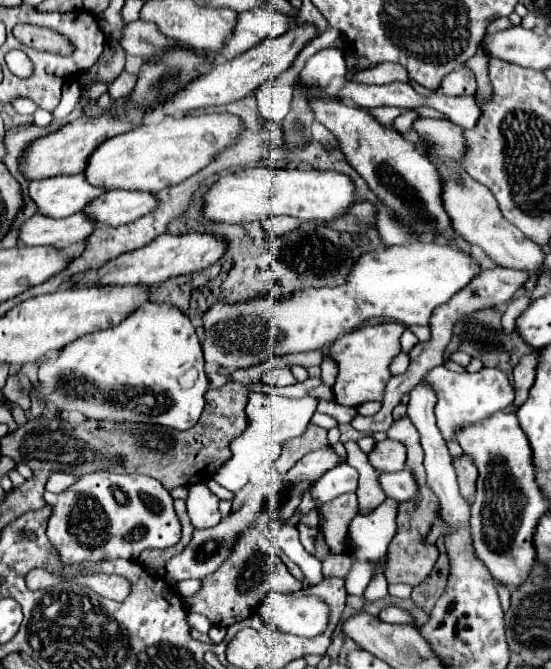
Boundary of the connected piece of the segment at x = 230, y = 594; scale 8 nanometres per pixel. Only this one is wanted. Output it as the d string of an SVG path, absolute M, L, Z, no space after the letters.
M246 529L246 533L242 533L242 537L238 537L238 541L234 543L234 551L220 565L220 569L202 579L202 587L196 595L184 599L186 609L204 615L216 627L230 627L250 617L268 591L300 591L302 583L290 575L290 571L274 551L276 549L272 547L272 543L258 529Z

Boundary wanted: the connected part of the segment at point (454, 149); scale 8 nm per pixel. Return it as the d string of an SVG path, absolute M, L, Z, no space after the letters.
M418 119L412 129L424 139L424 141L430 141L432 143L432 151L442 155L442 157L452 157L458 161L460 165L460 159L466 151L466 145L464 145L464 137L462 137L462 127L458 127L456 123L450 123L450 121L440 121L440 119Z

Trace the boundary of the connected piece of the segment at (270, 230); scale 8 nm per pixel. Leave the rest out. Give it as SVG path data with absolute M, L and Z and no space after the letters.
M282 215L282 217L270 217L270 219L266 219L262 225L264 225L264 229L266 229L266 233L270 237L282 237L282 235L292 233L294 229L298 229L300 221L296 217Z

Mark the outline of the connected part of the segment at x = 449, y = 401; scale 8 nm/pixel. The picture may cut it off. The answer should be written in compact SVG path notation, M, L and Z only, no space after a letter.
M440 365L426 373L426 379L422 379L422 383L430 385L436 393L436 421L442 429L444 439L456 439L456 427L476 423L496 411L506 409L514 401L514 387L506 373L502 373L500 369L480 369L478 373L454 373Z

